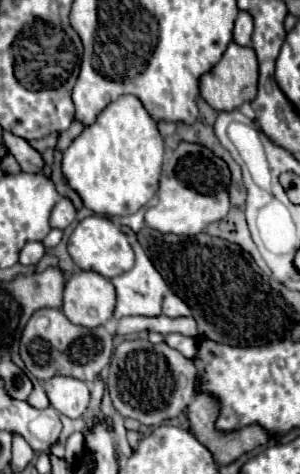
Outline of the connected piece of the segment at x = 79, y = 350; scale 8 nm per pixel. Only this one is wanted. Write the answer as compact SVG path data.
M43 308L37 310L27 322L19 344L19 354L27 370L39 380L63 374L79 378L83 382L93 382L99 372L111 362L113 336L103 326L89 330L85 326L71 324L57 308Z

